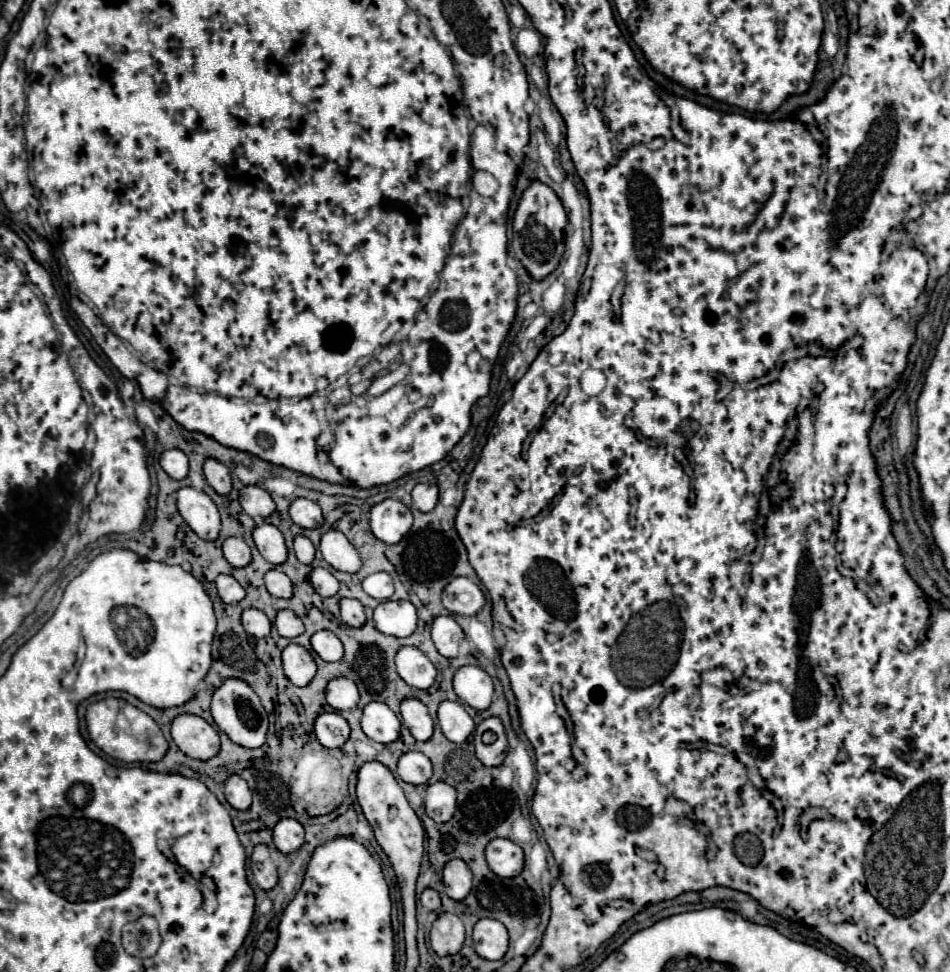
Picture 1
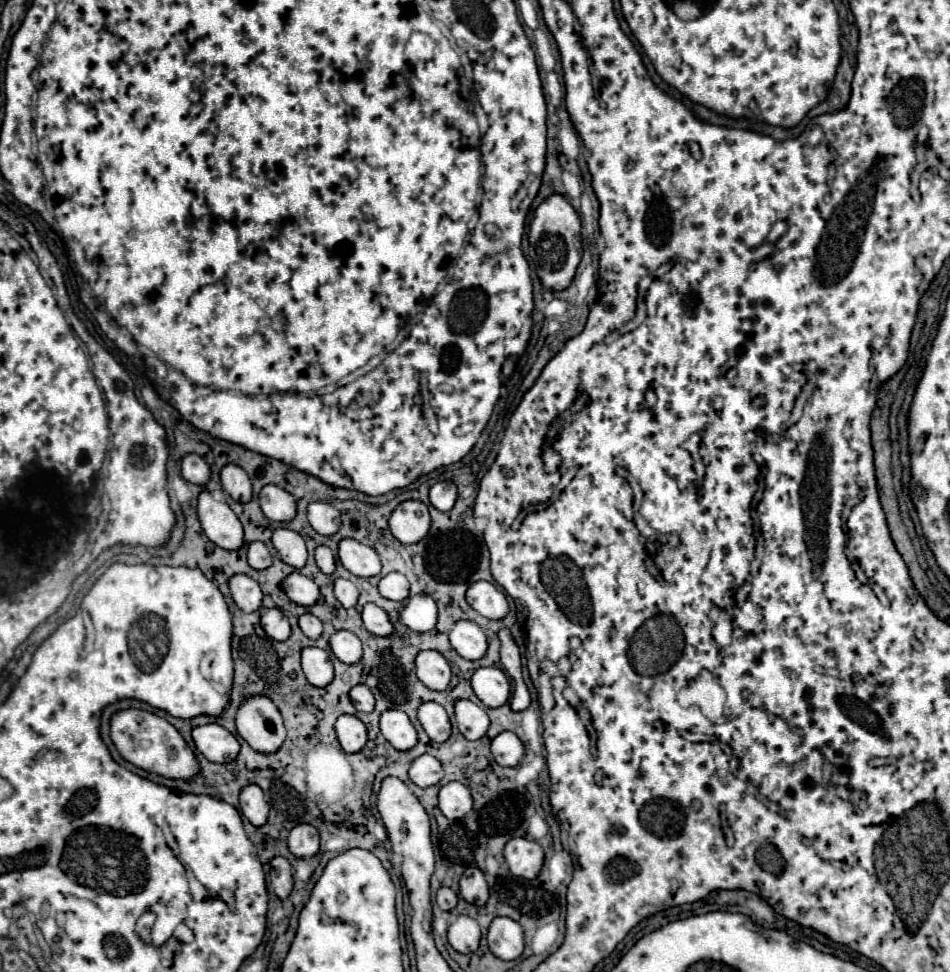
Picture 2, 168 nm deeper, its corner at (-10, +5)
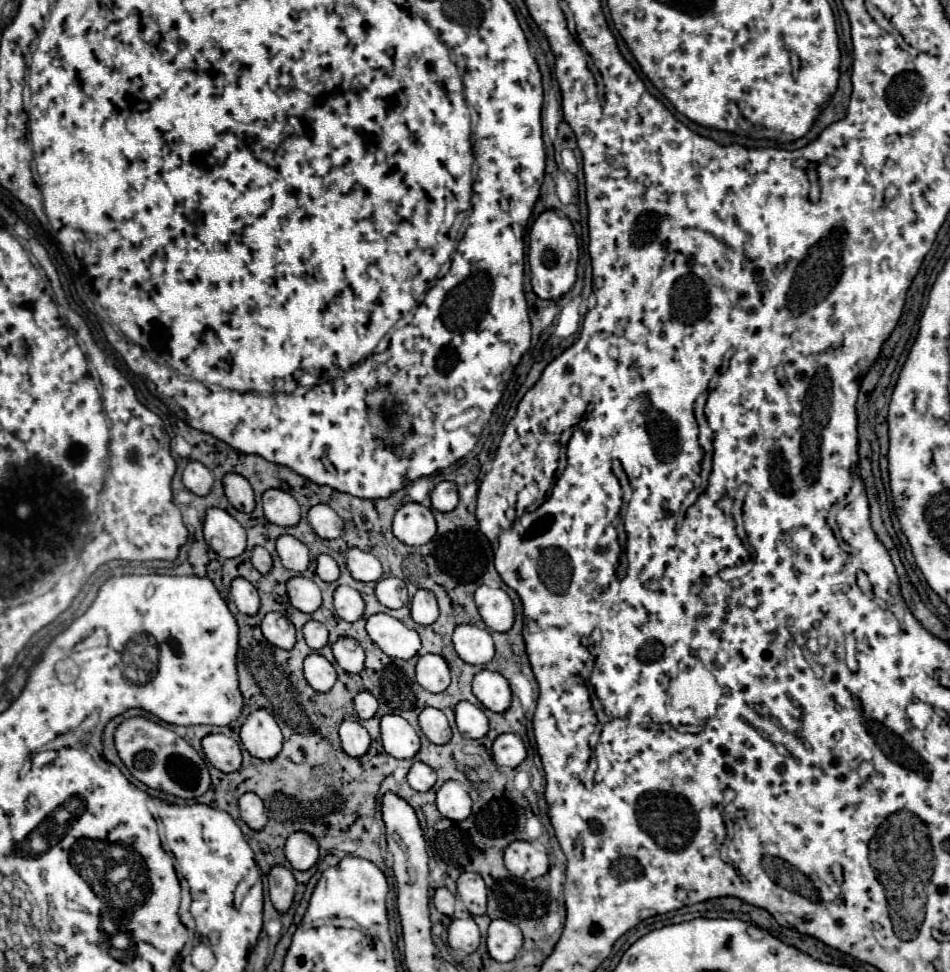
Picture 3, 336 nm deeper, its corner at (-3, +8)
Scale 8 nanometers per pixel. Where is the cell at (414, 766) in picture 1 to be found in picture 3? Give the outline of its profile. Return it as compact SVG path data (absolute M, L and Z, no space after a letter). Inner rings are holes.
M414 763L408 771L408 785L414 791L428 791L436 783L436 773L426 763Z

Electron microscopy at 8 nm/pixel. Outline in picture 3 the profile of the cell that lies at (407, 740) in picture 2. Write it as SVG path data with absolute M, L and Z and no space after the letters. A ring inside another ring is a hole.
M384 715L382 723L382 743L388 755L396 759L410 759L420 749L420 737L412 725L400 715Z

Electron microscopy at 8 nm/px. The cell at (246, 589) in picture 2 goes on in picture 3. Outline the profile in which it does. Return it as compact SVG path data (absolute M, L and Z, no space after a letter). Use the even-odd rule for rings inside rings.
M234 579L230 595L232 595L232 601L236 603L240 613L246 613L246 615L256 615L258 613L258 609L260 609L258 591L246 579Z

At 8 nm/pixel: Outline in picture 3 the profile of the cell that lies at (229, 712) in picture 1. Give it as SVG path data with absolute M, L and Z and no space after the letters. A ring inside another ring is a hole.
M264 709L248 715L240 729L240 739L246 751L258 759L274 759L282 749L282 731L274 717Z

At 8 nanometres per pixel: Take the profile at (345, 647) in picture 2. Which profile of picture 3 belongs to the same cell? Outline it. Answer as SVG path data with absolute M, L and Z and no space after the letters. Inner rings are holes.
M340 637L334 645L332 645L334 657L338 661L338 665L348 671L348 673L360 673L364 669L364 649L356 639L350 637Z

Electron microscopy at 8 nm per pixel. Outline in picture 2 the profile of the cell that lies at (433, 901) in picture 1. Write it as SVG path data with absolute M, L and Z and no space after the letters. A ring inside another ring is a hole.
M445 886L439 888L435 900L437 900L437 906L441 910L453 910L457 906L457 894L451 888L445 888Z

